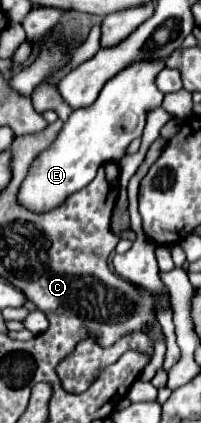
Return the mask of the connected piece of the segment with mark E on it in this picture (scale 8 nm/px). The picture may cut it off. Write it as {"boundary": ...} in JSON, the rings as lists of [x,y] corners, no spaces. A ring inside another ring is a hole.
{"boundary":[[[139,60],[119,76],[113,76],[101,90],[99,98],[87,106],[73,110],[71,118],[65,122],[57,140],[35,160],[29,176],[19,188],[19,200],[33,212],[47,212],[59,206],[69,194],[85,188],[99,166],[105,162],[119,162],[129,144],[143,134],[147,114],[161,106],[163,92],[155,88],[155,76],[165,68],[165,60]]]}

